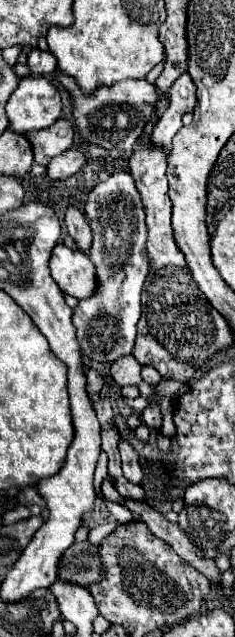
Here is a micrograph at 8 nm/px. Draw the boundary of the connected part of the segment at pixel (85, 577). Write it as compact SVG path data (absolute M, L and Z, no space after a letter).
M90 541L74 543L64 551L60 563L58 563L58 579L76 583L80 587L90 587L104 579L104 565L100 561L100 545L94 545Z

